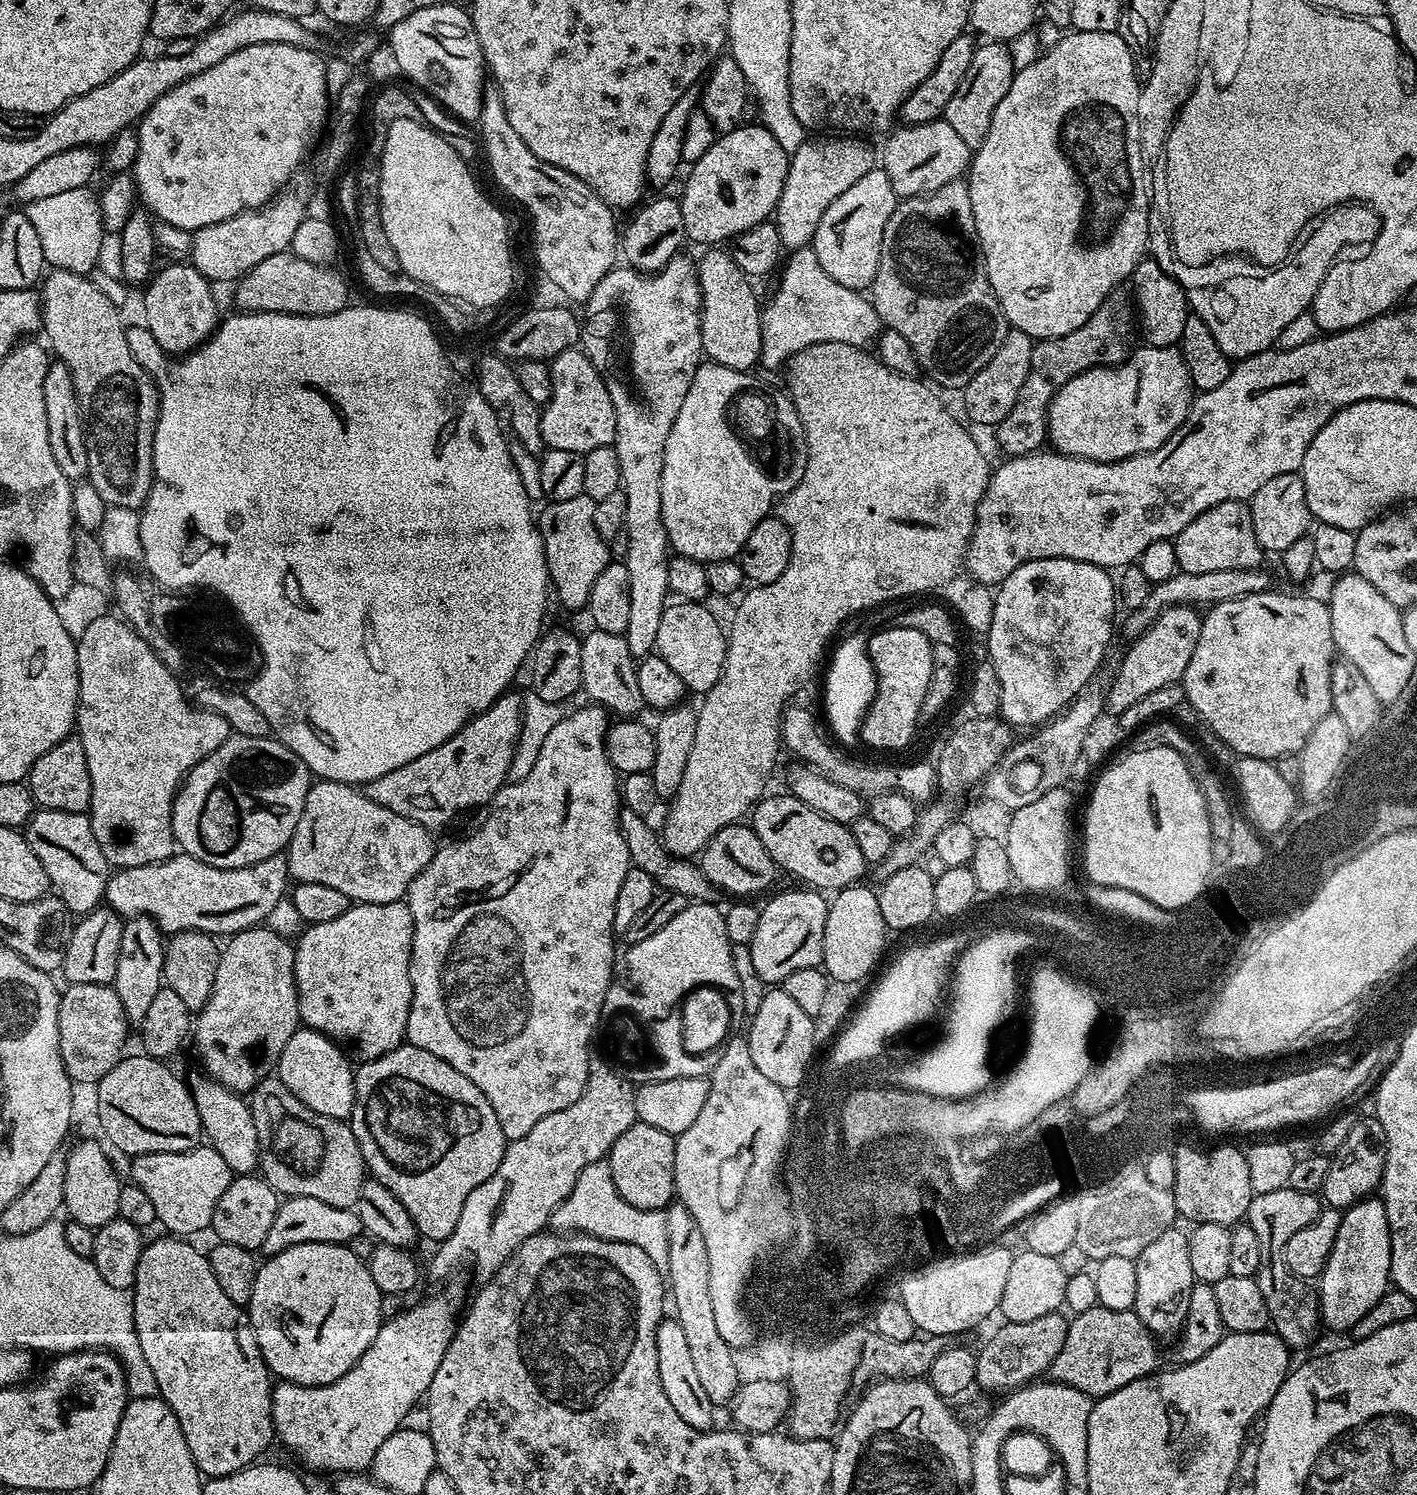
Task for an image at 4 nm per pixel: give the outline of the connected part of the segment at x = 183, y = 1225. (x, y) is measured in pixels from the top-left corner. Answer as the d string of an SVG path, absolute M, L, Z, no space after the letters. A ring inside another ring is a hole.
M211 1146L191 1148L185 1152L142 1154L135 1157L131 1164L131 1183L146 1190L146 1195L154 1205L159 1227L164 1227L165 1233L177 1238L192 1238L195 1232L211 1225L214 1206L218 1206L218 1198L226 1194L226 1186L230 1186L234 1179L222 1154L218 1154L218 1150Z

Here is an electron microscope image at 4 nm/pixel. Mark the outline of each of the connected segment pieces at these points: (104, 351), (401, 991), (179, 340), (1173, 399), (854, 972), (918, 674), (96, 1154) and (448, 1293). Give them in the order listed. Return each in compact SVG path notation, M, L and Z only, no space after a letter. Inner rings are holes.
M55 269L49 271L42 280L42 332L48 335L47 343L52 343L51 351L57 352L59 361L68 367L70 374L74 378L74 390L78 394L78 402L80 403L80 413L84 415L84 433L88 435L88 474L86 480L93 484L94 490L98 490L98 494L102 496L107 505L126 506L127 508L143 509L144 504L148 501L148 495L152 489L152 471L154 470L154 430L158 422L158 414L160 413L160 393L156 391L156 382L152 379L152 375L148 373L142 366L138 366L138 362L134 362L134 354L130 354L130 346L126 346L126 324L120 321L122 315L121 309L114 306L114 302L110 302L110 298L106 298L106 294L102 294L102 290L98 290L98 286L94 286L94 282L87 275L71 273L70 270Z
M395 900L389 904L357 904L353 903L346 910L346 914L334 918L331 922L318 922L307 925L301 931L294 947L294 978L296 979L296 993L298 994L298 1010L305 1028L313 1028L341 1045L353 1044L361 1061L373 1060L390 1050L394 1050L399 1044L405 1043L408 1034L408 1019L410 1018L410 1006L412 1005L412 987L410 986L410 954L412 953L412 939L414 938L414 922L412 915L404 900Z
M191 262L168 264L164 269L162 268L153 275L143 289L145 292L142 324L150 330L150 334L154 334L158 346L162 346L164 352L175 358L192 352L206 343L216 331L216 325L220 323L222 316L221 313L216 313L216 296L212 293L213 285Z
M1140 346L1122 364L1091 368L1066 381L1048 407L1046 440L1063 456L1118 462L1162 446L1182 426L1194 399L1179 347Z
M849 886L841 888L831 897L826 914L826 934L824 935L824 962L823 969L828 977L838 984L859 985L859 980L864 980L876 968L880 955L884 952L884 943L890 937L890 929L882 918L882 909L878 906L878 898L873 889Z
M889 626L881 632L871 633L868 636L868 654L876 675L876 693L868 713L861 722L859 733L861 741L865 740L872 748L904 748L915 738L916 723L921 723L922 720L920 711L922 704L926 702L926 690L930 686L930 674L934 666L932 646L926 634L918 630L906 630L895 626Z
M80 1140L66 1154L66 1194L65 1213L74 1222L93 1230L106 1226L106 1222L118 1217L118 1194L122 1177L116 1173L110 1157L104 1153L105 1145L96 1140ZM104 1147L104 1148L103 1148Z
M456 1279L447 1283L444 1296L387 1317L366 1354L342 1378L322 1386L277 1383L272 1390L275 1439L316 1472L360 1474L371 1469L378 1446L399 1432L412 1407L425 1399L442 1354L450 1346L458 1317L466 1306L463 1296L468 1288L464 1281Z

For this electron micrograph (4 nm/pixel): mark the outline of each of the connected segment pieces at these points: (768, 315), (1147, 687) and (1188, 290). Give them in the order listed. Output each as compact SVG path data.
M811 247L793 251L783 261L779 276L776 297L762 308L760 368L783 369L794 354L818 342L846 342L864 348L879 337L882 321L871 299L857 289L842 286L842 282L834 282L822 270L822 262Z
M1175 604L1163 608L1152 625L1135 637L1133 645L1125 650L1124 657L1116 668L1112 685L1106 688L1107 711L1113 714L1122 713L1134 706L1134 702L1146 698L1146 694L1162 690L1162 686L1180 684L1186 674L1186 666L1190 666L1194 646L1198 646L1198 634L1201 630L1202 616L1193 605Z
M1336 209L1334 210L1334 220L1332 216L1327 216L1320 225L1318 230L1314 230L1314 238L1309 238L1306 241L1306 246L1296 248L1287 258L1278 261L1276 264L1271 264L1269 268L1264 268L1264 260L1248 260L1248 272L1240 272L1240 276L1236 276L1236 272L1232 272L1232 276L1224 276L1224 280L1212 280L1212 284L1188 284L1188 280L1184 280L1182 287L1184 294L1188 300L1191 311L1195 315L1202 318L1202 322L1206 322L1206 326L1210 326L1210 334L1214 334L1214 342L1218 342L1218 346L1222 346L1222 350L1231 358L1233 361L1239 362L1246 359L1248 356L1253 356L1259 352L1267 352L1269 348L1277 344L1281 348L1293 348L1294 346L1306 346L1306 342L1316 339L1317 336L1321 335L1320 327L1318 322L1314 322L1312 317L1311 309L1314 298L1318 294L1318 286L1322 286L1322 282L1326 278L1326 274L1332 269L1333 264L1337 263L1340 251L1343 250L1347 244L1352 246L1360 246L1365 243L1362 237L1358 234L1354 234L1354 228L1358 228L1362 224L1350 224L1350 220L1346 220L1346 224L1342 220L1336 220Z

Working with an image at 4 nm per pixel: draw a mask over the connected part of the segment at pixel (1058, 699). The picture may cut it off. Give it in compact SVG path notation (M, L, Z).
M1042 558L1018 566L1018 570L1011 572L995 589L993 622L991 622L986 635L986 641L988 641L987 659L994 666L994 674L998 674L998 682L1002 690L999 715L1004 723L1013 726L1019 726L1019 724L1043 725L1057 714L1063 712L1081 692L1085 691L1093 683L1092 675L1099 670L1100 663L1103 662L1104 655L1108 652L1108 643L1112 640L1112 619L1116 616L1116 608L1118 609L1118 588L1113 577L1111 580L1108 576L1111 575L1105 569L1094 566L1090 562L1078 562L1070 558Z

